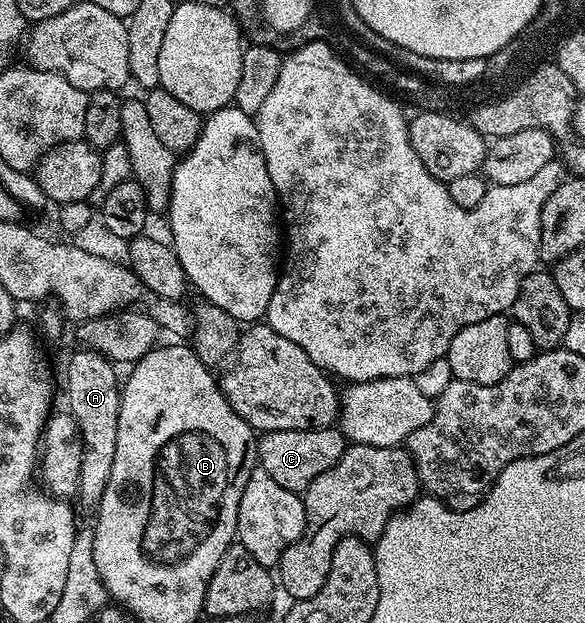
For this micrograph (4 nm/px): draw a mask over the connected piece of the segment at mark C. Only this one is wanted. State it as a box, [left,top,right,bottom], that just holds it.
[256,429,346,492]

